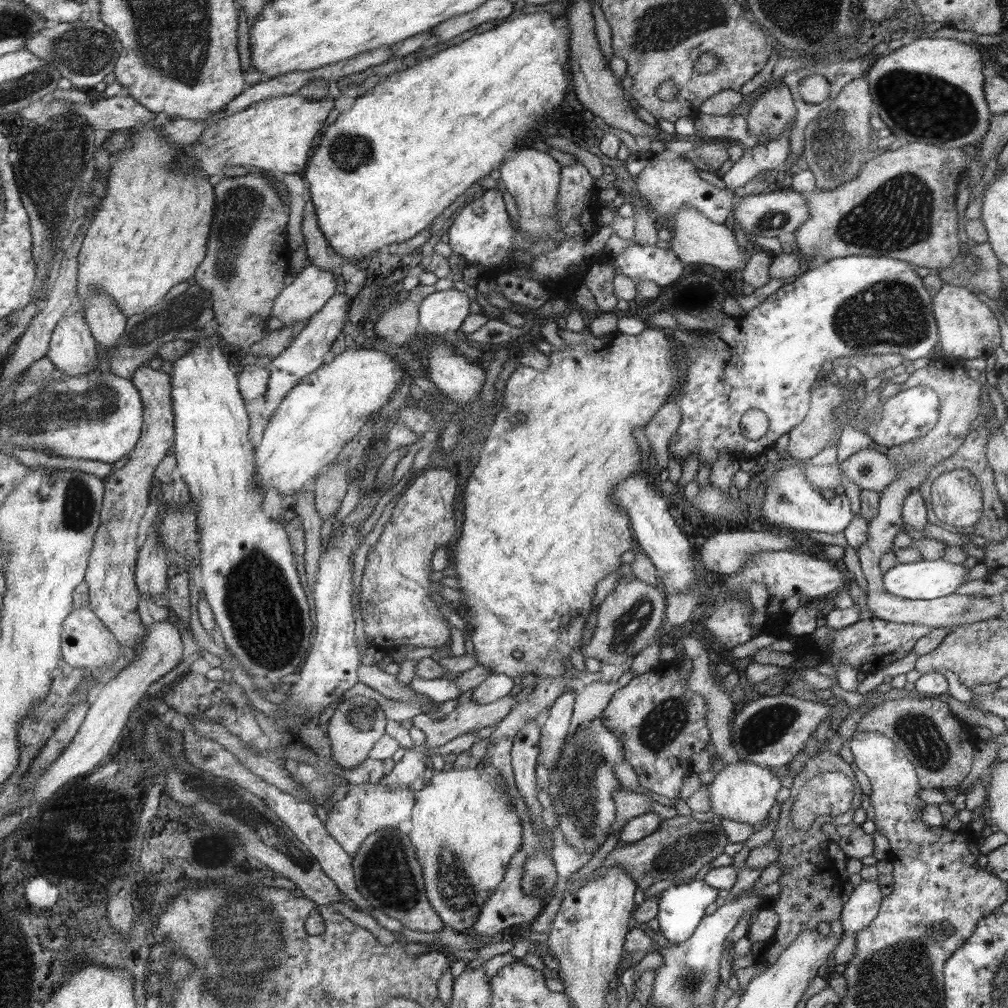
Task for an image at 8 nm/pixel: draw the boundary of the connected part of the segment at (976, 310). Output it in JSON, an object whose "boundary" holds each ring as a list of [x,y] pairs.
{"boundary":[[[953,284],[943,285],[932,301],[945,356],[961,356],[963,360],[993,359],[996,348],[1001,347],[1002,338],[998,318],[984,302],[978,300],[972,291]]]}

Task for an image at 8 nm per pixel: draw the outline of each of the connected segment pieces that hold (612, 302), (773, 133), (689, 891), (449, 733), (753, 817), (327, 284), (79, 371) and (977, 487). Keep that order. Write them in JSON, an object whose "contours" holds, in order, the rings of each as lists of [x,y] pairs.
{"contours":[[[[594,262],[583,274],[583,283],[591,290],[598,308],[606,313],[614,311],[619,301],[612,285],[615,275],[615,270],[603,262]]],[[[782,84],[766,90],[750,105],[746,116],[747,129],[757,139],[758,136],[767,136],[770,140],[776,140],[789,122],[794,120],[795,124],[796,118],[797,106],[791,89]]],[[[703,880],[683,882],[662,891],[656,920],[666,940],[674,944],[688,940],[704,918],[706,908],[714,904],[718,891]]],[[[467,691],[466,694],[462,693],[457,697],[456,700],[456,708],[440,721],[435,720],[432,716],[424,713],[413,717],[413,726],[420,728],[420,730],[425,734],[425,742],[421,745],[422,748],[426,748],[427,746],[430,748],[436,748],[437,746],[446,744],[446,742],[452,740],[452,738],[463,735],[470,730],[479,731],[486,726],[497,725],[512,710],[512,707],[519,703],[516,702],[515,696],[510,697],[509,695],[506,695],[494,702],[476,704],[470,700]]],[[[745,760],[735,764],[725,764],[709,785],[710,811],[722,819],[749,825],[756,825],[768,816],[770,806],[776,804],[776,794],[782,788],[780,777],[776,777],[772,768],[745,762]]],[[[308,264],[281,292],[272,308],[271,321],[277,328],[307,321],[324,309],[328,300],[339,292],[335,274],[325,267]]],[[[68,310],[52,332],[48,355],[52,365],[66,377],[82,377],[92,371],[96,359],[95,339],[83,314]]],[[[962,468],[938,475],[931,485],[930,504],[943,522],[972,526],[983,510],[983,491],[979,480]]]]}

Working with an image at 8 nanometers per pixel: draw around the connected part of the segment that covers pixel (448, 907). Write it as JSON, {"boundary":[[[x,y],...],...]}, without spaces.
{"boundary":[[[473,761],[466,769],[437,771],[423,790],[415,794],[410,841],[420,856],[424,876],[428,876],[427,899],[439,913],[445,926],[457,932],[472,928],[484,903],[504,881],[510,860],[522,848],[522,823],[508,795],[508,787],[499,770]]]}

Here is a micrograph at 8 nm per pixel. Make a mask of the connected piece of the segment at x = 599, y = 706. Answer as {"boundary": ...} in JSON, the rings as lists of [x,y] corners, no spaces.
{"boundary":[[[628,670],[616,682],[596,681],[583,688],[575,698],[574,716],[571,716],[572,730],[578,732],[588,728],[595,718],[601,716],[614,692],[626,686],[634,676],[636,674]]]}

